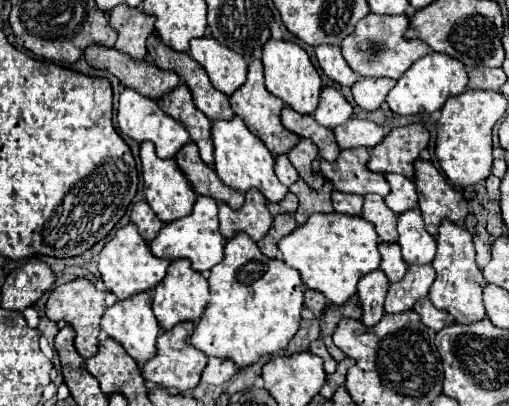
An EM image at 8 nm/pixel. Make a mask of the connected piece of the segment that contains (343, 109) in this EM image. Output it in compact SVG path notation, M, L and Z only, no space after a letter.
M333 86L321 90L319 106L313 112L313 118L319 124L333 130L333 128L337 128L337 124L345 124L345 120L349 120L351 114L353 114L353 106L345 100L341 90L337 90Z

